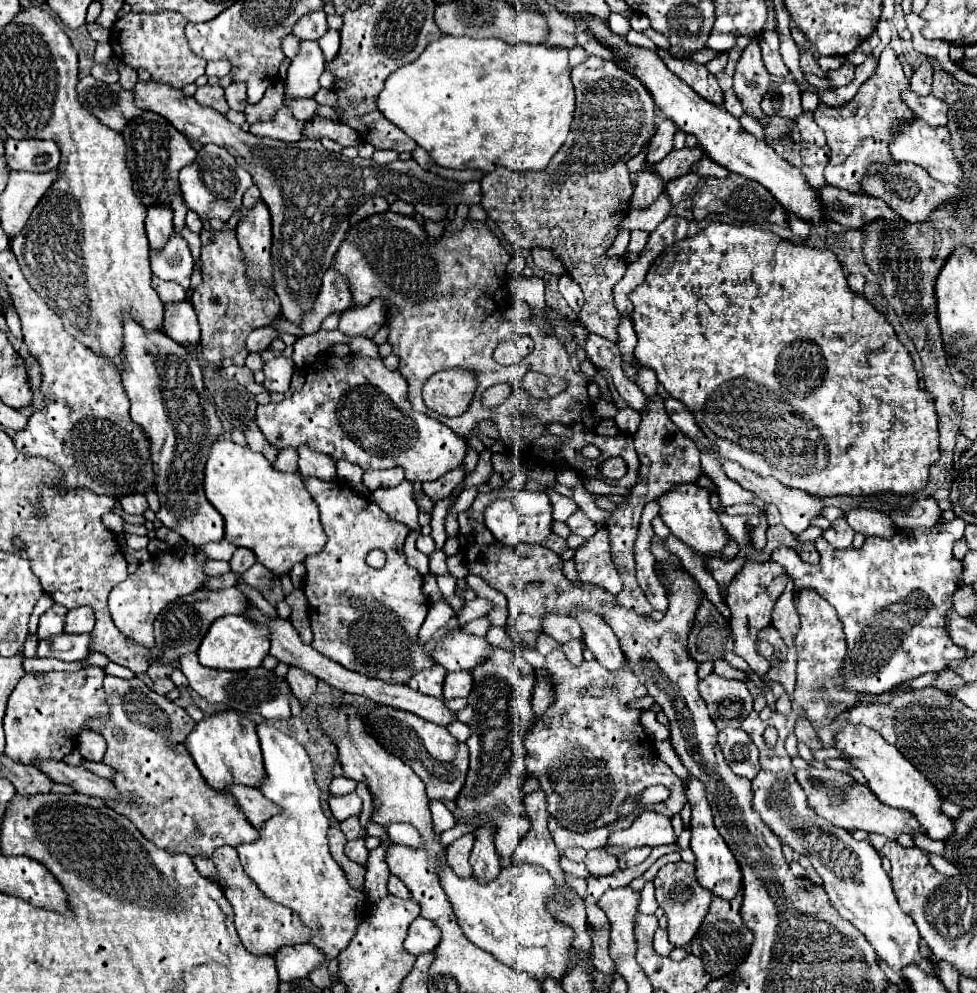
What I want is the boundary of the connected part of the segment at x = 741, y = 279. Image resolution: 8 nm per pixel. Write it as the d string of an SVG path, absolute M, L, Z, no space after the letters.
M710 223L694 237L686 237L680 243L666 247L652 263L646 281L630 293L630 301L634 303L632 323L638 335L634 357L640 365L656 373L658 383L674 399L688 407L702 433L718 445L720 455L726 459L738 461L744 469L762 477L776 477L782 485L802 489L820 499L836 495L874 495L880 491L894 491L900 495L918 491L928 483L930 465L940 459L938 415L932 395L920 389L910 353L898 341L892 325L862 295L848 287L846 273L834 251L792 243L772 231Z

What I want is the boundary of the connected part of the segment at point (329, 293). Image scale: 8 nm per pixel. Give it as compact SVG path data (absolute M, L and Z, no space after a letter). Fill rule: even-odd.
M330 267L324 273L322 289L314 303L314 309L302 317L300 323L302 331L304 333L320 331L320 325L328 315L332 315L334 311L346 311L350 303L352 303L352 295L348 283L342 279L342 275L338 275L338 271L334 271L334 267Z

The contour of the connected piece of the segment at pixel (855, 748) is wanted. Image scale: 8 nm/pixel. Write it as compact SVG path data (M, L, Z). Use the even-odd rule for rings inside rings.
M846 725L836 731L834 747L846 757L848 763L852 763L858 771L862 771L862 775L868 781L868 787L882 803L910 811L918 819L918 823L926 829L926 835L930 839L944 841L948 835L952 835L954 819L940 813L942 797L938 795L938 789L920 771L916 771L916 767L910 765L908 759L904 759L894 745L886 743L880 733L864 725Z

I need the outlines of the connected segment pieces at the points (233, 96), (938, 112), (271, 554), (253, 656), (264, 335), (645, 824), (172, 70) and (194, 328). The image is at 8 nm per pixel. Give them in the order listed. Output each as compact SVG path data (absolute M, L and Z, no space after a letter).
M230 83L230 87L226 87L226 101L228 101L230 109L244 113L244 109L248 105L244 83Z
M906 89L902 93L902 101L906 101L908 107L914 109L916 117L926 121L928 125L946 125L946 117L948 117L948 105L940 99L936 99L934 95L914 95L914 91Z
M226 439L212 445L204 473L206 497L224 517L224 539L250 549L256 561L276 577L288 575L296 563L316 555L326 545L318 505L302 485L300 475L278 473L260 453Z
M226 615L222 619L216 619L210 625L210 631L206 633L204 641L200 643L198 657L204 667L212 669L226 669L226 671L242 671L252 669L262 663L262 659L268 655L270 641L266 639L266 629L254 625L244 615Z
M274 327L258 328L248 335L246 339L246 347L248 347L250 353L254 353L254 351L260 353L260 351L268 349L270 343L272 343L276 337L278 337L278 329L274 329Z
M646 811L636 817L632 827L624 831L614 831L606 843L606 851L620 857L628 849L634 847L656 847L656 845L668 845L674 843L674 829L670 825L670 819L652 811Z
M156 11L156 13L124 13L114 27L110 29L110 45L114 55L134 69L146 69L152 79L170 83L176 89L182 89L188 83L194 83L204 75L206 59L194 55L186 43L184 35L186 19L178 11Z
M190 301L166 307L164 331L176 343L192 343L192 345L200 343L200 325Z

